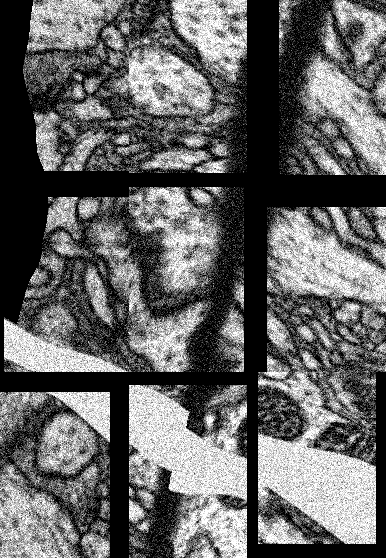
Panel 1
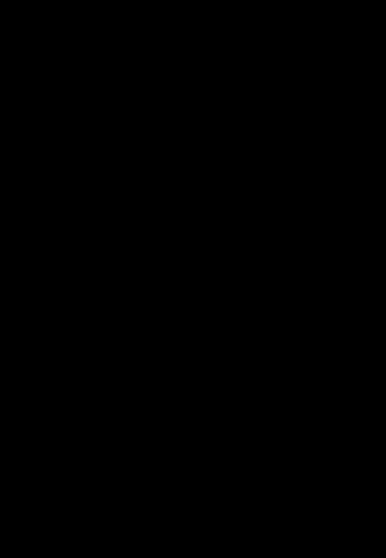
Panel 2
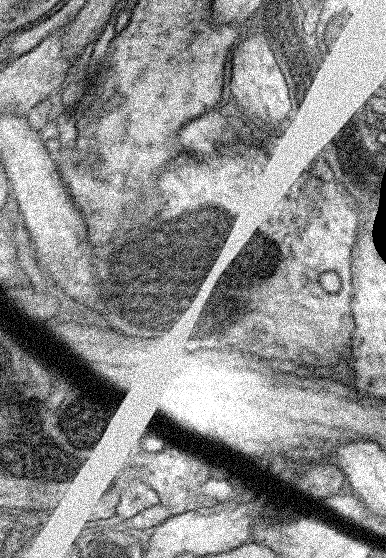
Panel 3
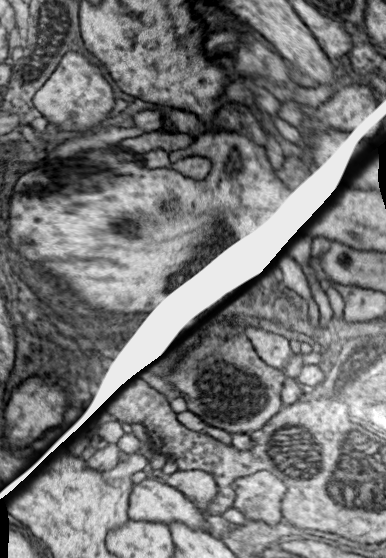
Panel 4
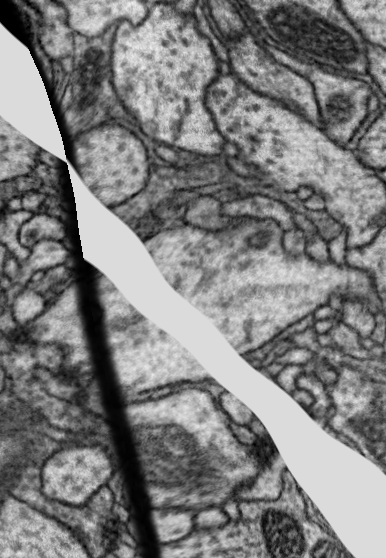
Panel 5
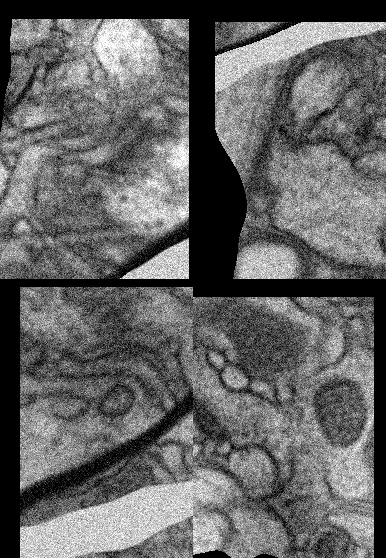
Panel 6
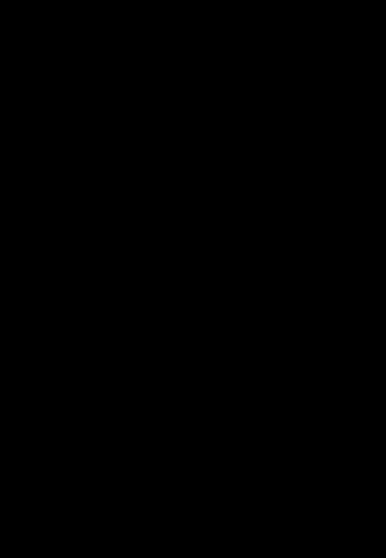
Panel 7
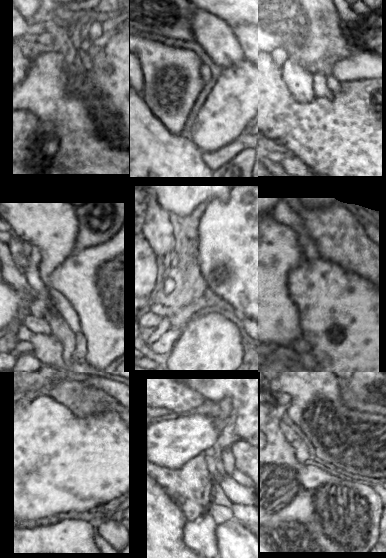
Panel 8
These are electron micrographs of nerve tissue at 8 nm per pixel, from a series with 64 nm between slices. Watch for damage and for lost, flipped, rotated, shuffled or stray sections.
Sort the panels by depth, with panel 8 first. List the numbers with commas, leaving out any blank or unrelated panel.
8, 5, 1, 6, 4, 3

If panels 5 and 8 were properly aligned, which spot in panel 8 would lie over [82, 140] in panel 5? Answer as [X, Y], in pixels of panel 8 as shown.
[185, 321]

